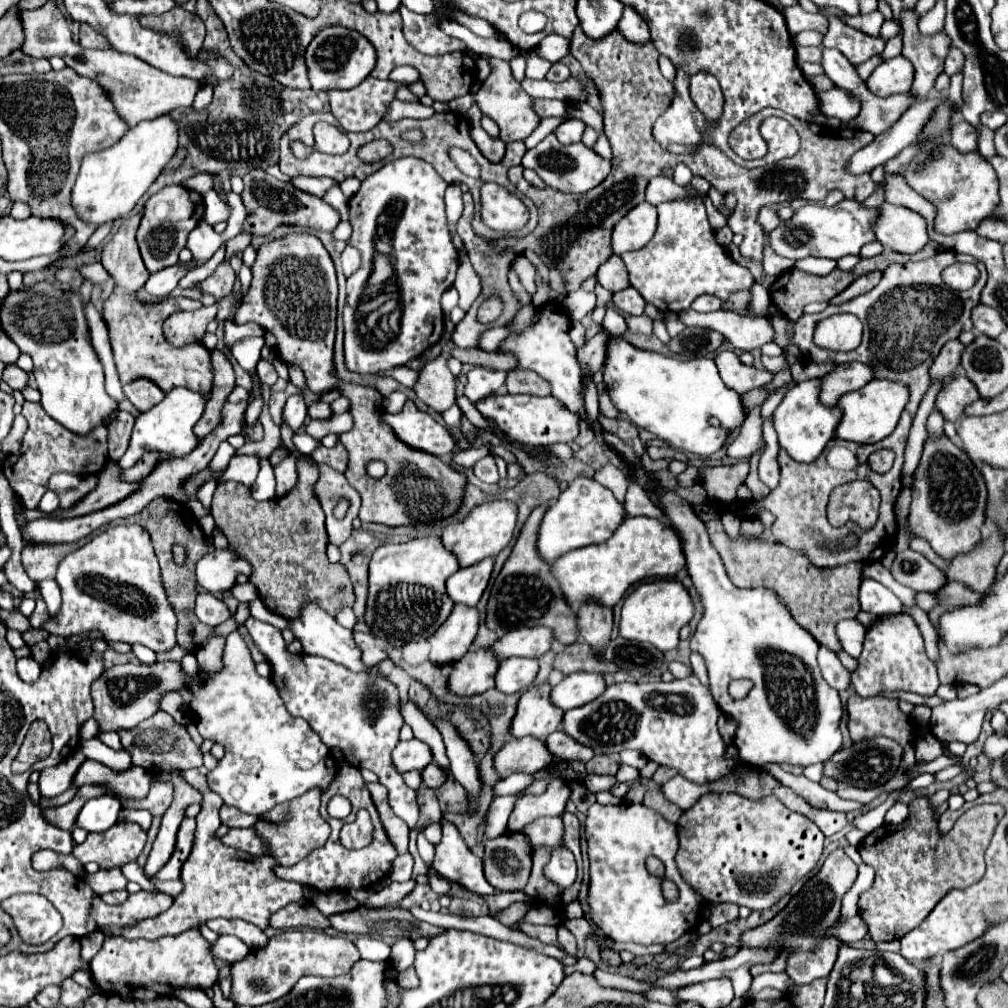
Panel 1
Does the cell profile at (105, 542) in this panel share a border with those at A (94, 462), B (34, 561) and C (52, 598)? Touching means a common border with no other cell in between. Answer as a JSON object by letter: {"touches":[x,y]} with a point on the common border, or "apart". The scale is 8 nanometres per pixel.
{"A":"apart","B":{"touches":[64,557]},"C":{"touches":[60,594]}}

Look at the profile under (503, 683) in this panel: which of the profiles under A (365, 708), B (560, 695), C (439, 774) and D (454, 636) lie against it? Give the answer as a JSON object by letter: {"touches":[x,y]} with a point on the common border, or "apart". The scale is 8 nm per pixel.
{"A":"apart","B":"apart","C":"apart","D":"apart"}

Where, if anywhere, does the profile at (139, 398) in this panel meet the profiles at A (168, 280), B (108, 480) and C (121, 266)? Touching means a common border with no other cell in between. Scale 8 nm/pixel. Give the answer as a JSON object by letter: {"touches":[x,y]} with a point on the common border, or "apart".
{"A":"apart","B":"apart","C":{"touches":[146,378]}}

